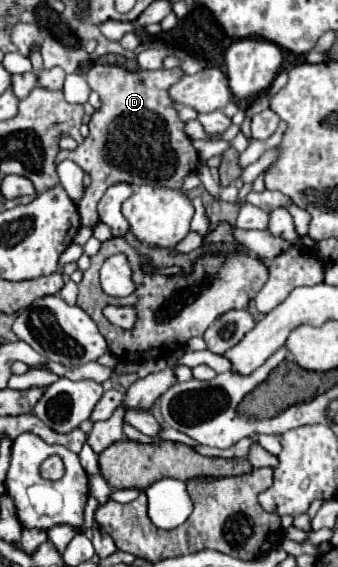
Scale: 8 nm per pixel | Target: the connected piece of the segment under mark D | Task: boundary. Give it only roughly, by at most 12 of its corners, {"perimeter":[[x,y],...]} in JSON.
{"perimeter":[[181,68],[87,72],[103,106],[73,160],[93,228],[113,184],[181,188],[199,156],[167,96]]}

